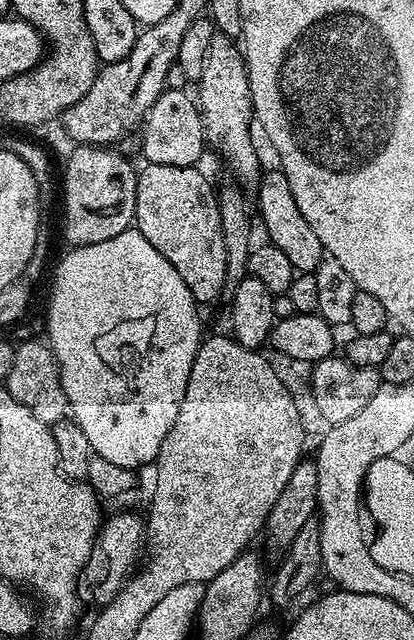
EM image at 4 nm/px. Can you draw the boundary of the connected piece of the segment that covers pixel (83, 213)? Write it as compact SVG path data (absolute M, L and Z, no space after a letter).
M75 145L71 158L67 161L67 170L63 173L63 233L67 236L67 245L88 245L105 243L113 235L132 228L135 220L135 178L136 166L131 166L115 149L101 145Z

